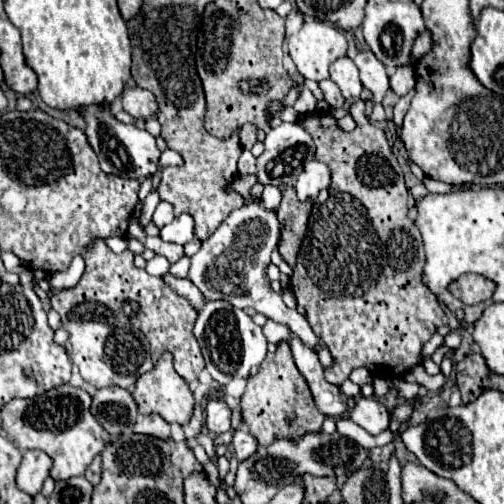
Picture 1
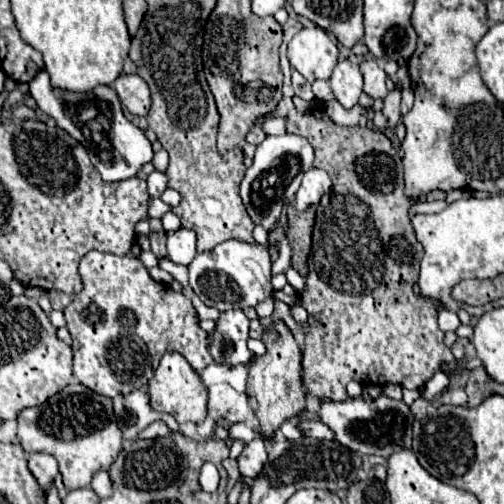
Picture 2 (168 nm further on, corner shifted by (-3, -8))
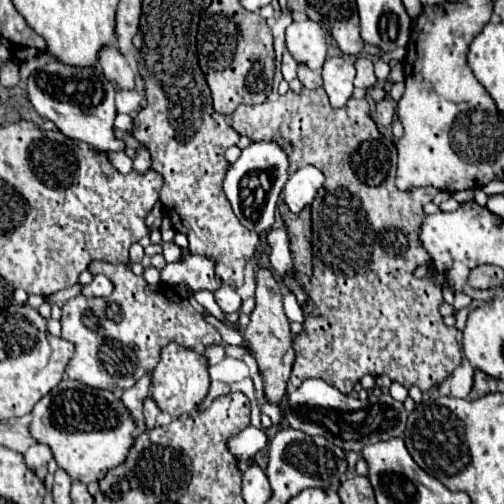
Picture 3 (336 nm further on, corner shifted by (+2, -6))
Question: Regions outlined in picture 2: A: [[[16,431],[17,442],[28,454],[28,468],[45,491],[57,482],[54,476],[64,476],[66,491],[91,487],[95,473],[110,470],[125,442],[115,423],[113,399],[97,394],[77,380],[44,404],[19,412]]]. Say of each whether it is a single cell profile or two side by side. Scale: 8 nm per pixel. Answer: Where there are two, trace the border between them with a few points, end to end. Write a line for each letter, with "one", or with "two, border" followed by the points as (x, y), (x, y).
A: two, border (28, 454), (36, 451), (49, 453), (57, 461), (60, 475)

